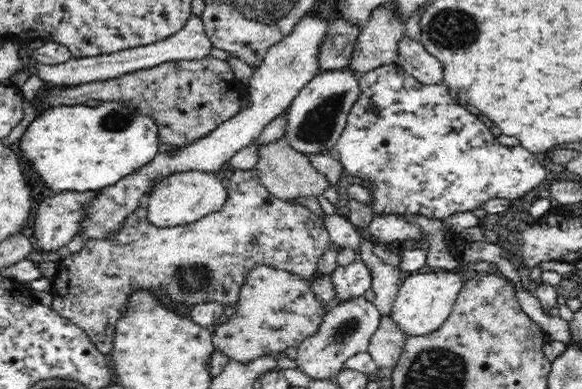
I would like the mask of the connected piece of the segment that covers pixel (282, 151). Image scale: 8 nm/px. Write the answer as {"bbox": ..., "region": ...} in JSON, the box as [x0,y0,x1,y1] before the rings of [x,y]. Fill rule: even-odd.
{"bbox":[255,138,329,200],"region":[[[283,138],[263,144],[259,148],[259,160],[255,166],[259,178],[272,195],[283,200],[292,200],[300,196],[321,196],[329,186],[329,181],[311,165],[309,158],[303,153],[297,153]]]}

